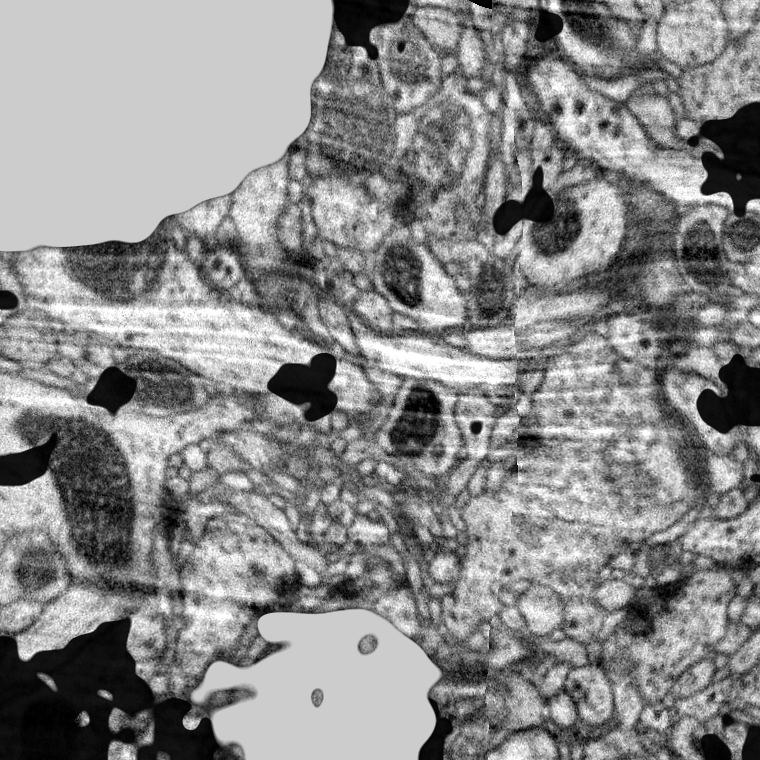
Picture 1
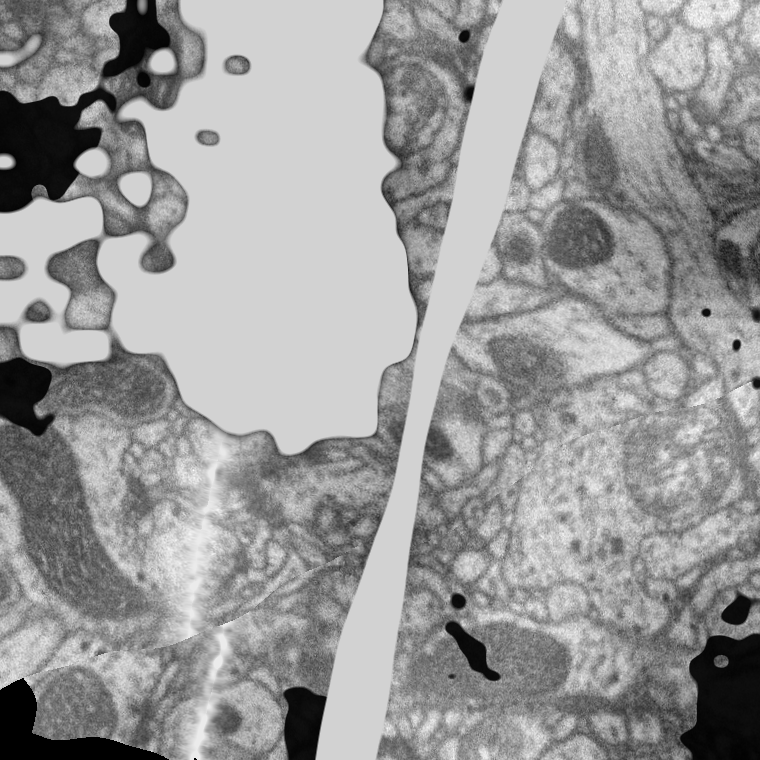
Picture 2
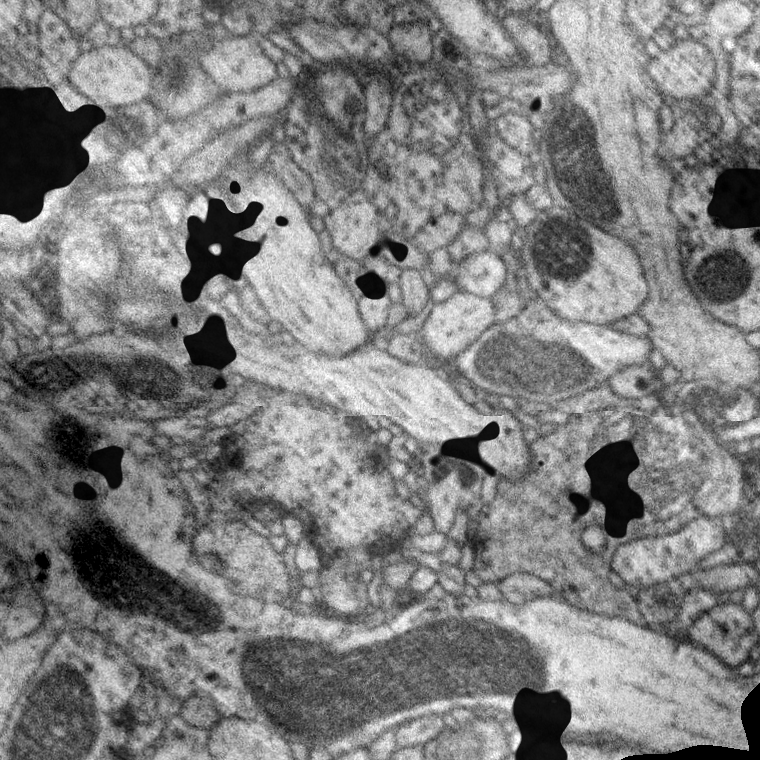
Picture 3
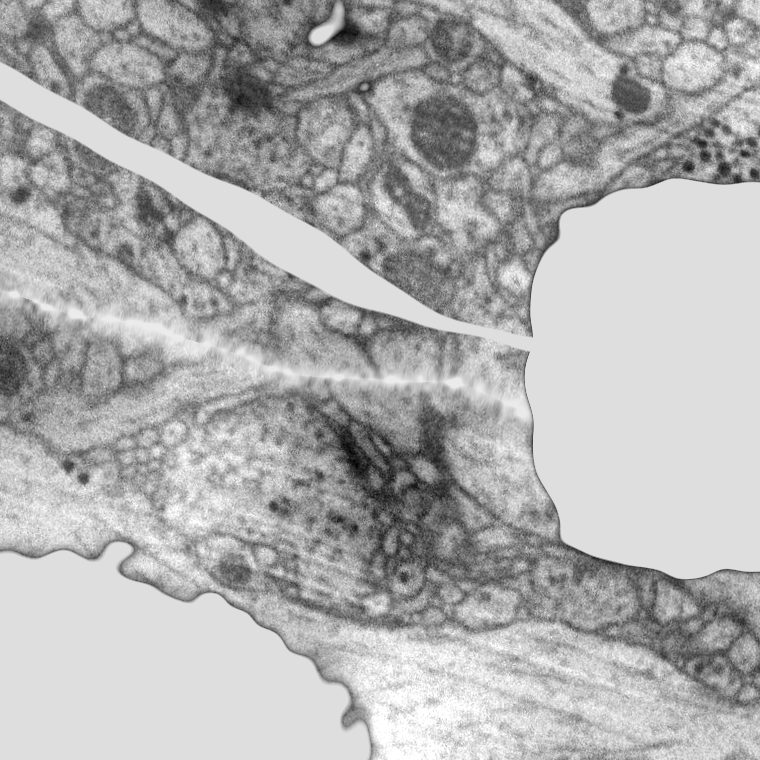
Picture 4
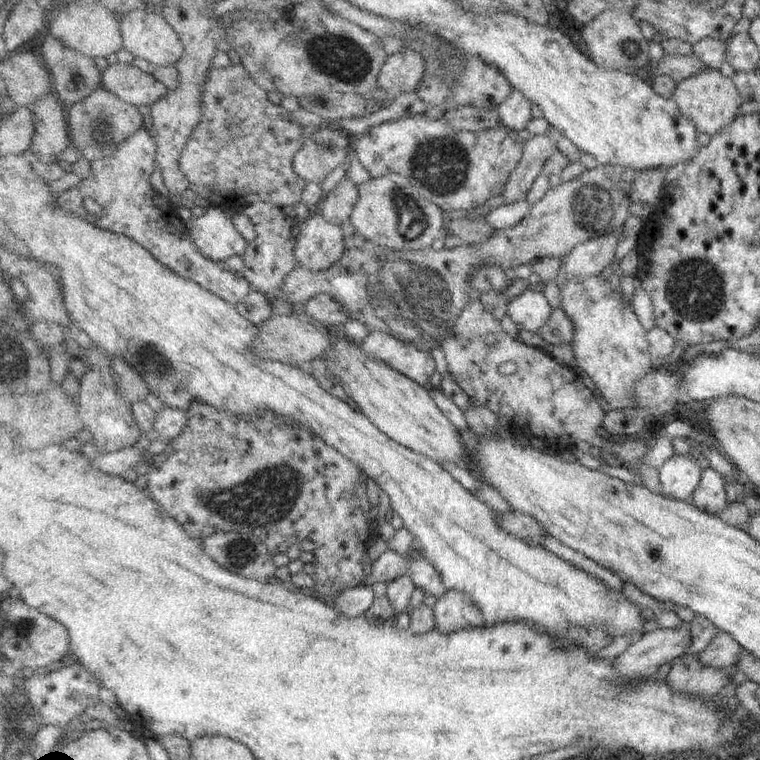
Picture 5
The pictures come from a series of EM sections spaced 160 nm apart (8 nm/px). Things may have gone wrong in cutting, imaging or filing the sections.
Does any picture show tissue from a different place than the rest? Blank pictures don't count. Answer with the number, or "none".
none

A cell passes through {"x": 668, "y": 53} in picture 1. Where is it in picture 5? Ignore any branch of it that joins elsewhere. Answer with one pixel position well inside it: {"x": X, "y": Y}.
{"x": 714, "y": 102}

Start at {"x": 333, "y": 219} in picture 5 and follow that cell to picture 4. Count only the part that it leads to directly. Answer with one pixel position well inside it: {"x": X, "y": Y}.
{"x": 361, "y": 152}

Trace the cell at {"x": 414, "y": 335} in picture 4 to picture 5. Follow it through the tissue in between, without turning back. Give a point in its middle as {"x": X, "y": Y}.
{"x": 419, "y": 366}

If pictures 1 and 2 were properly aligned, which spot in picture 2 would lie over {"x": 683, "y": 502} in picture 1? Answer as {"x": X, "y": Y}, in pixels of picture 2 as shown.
{"x": 702, "y": 491}

